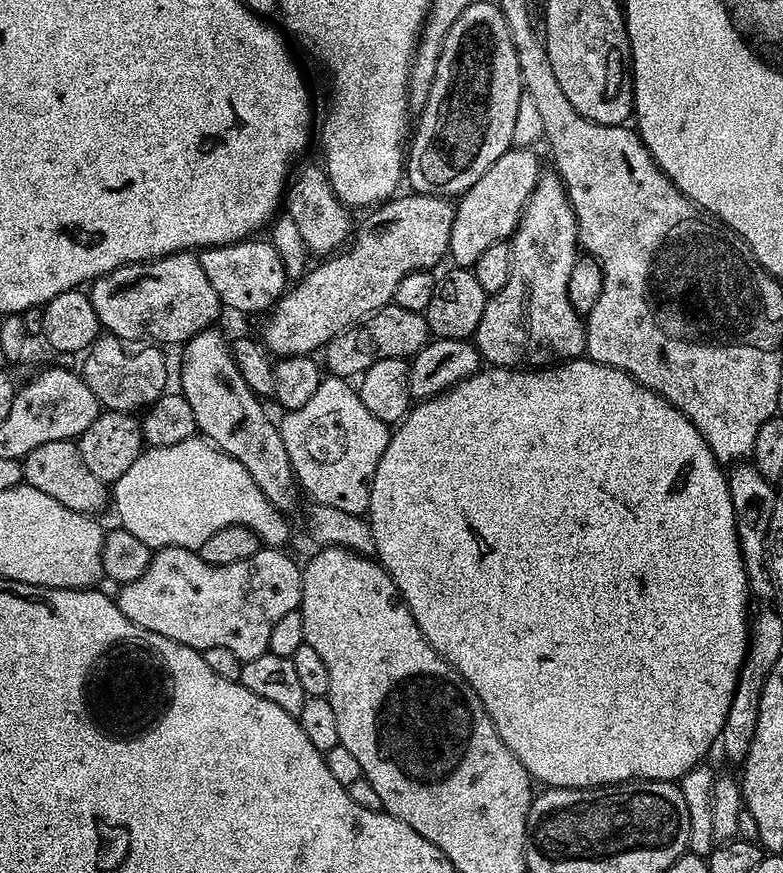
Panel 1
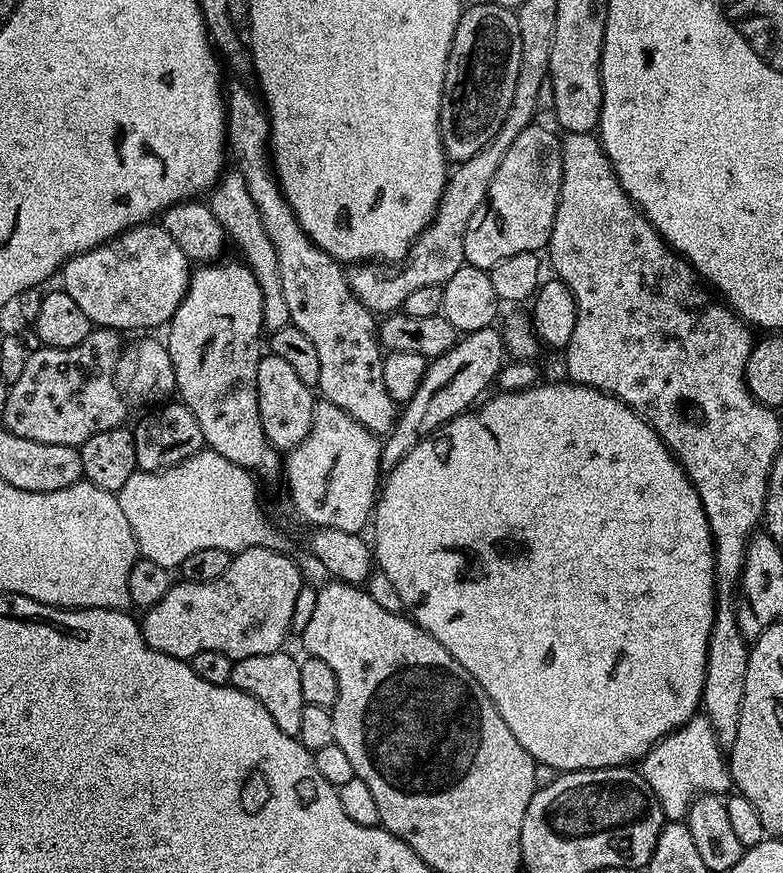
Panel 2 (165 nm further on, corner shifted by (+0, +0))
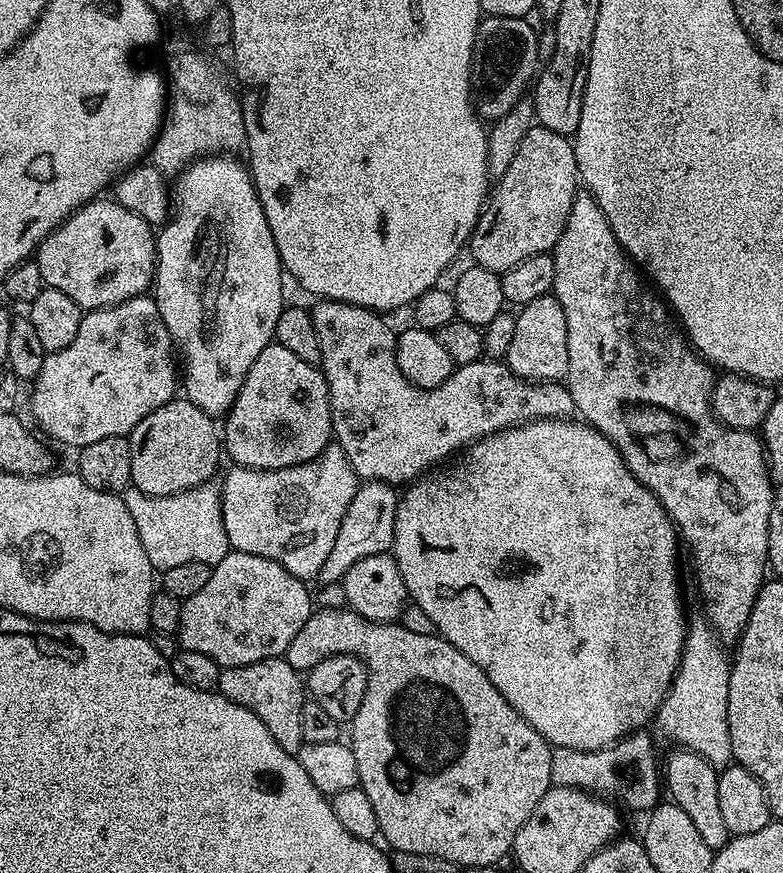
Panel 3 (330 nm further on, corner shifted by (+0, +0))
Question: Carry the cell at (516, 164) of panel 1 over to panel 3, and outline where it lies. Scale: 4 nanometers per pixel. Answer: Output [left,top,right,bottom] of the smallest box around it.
[470,126,578,273]

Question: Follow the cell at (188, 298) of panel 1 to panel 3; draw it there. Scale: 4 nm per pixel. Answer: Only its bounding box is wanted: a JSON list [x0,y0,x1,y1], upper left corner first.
[34,198,156,310]

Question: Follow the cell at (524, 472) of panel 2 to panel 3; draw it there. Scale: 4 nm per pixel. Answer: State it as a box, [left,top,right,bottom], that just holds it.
[391,418,686,751]

